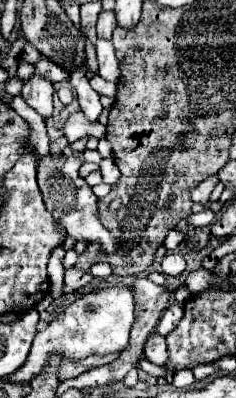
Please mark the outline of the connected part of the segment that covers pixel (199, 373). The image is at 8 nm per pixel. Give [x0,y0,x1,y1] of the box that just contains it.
[191,364,220,381]

